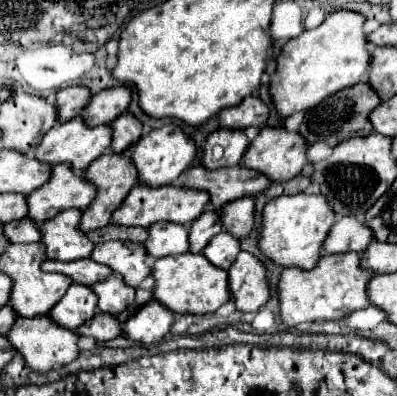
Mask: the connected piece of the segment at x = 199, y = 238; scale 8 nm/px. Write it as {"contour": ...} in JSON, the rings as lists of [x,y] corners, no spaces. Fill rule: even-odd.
{"contour":[[[210,210],[204,212],[200,218],[196,218],[188,230],[190,234],[190,252],[198,254],[202,252],[202,248],[222,230],[222,220],[220,220],[220,212]]]}

